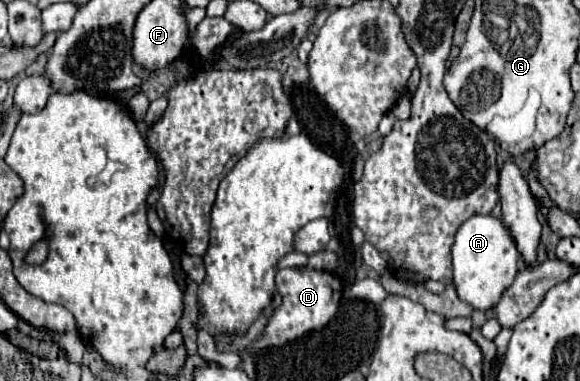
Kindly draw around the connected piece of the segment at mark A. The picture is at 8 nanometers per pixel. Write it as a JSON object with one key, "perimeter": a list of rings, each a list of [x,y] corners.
{"perimeter":[[[473,215],[471,219],[467,219],[455,235],[451,257],[453,285],[457,289],[459,299],[479,311],[487,311],[497,305],[519,271],[517,245],[511,239],[503,221],[495,219],[493,215]]]}

